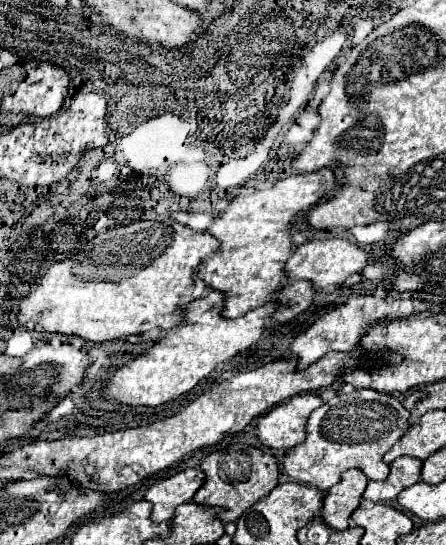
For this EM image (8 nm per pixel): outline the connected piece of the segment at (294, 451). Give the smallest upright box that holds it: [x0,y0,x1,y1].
[284,389,408,491]

